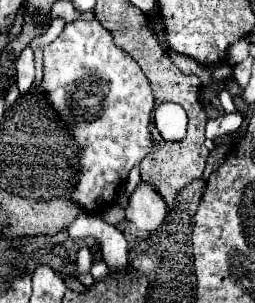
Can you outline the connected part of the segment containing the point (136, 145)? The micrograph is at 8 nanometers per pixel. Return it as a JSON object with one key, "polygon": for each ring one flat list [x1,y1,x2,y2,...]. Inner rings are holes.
{"polygon":[[74,20,44,48,44,94,80,146,80,174,72,202,98,212,112,204,116,188,150,150,148,132,154,106,152,86,140,66,112,42,112,32,98,20]]}

